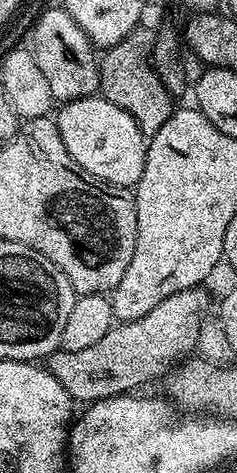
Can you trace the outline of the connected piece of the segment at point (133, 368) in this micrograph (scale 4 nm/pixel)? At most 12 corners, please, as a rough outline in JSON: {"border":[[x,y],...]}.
{"border":[[199,286],[45,367],[75,402],[134,393],[196,351]]}

